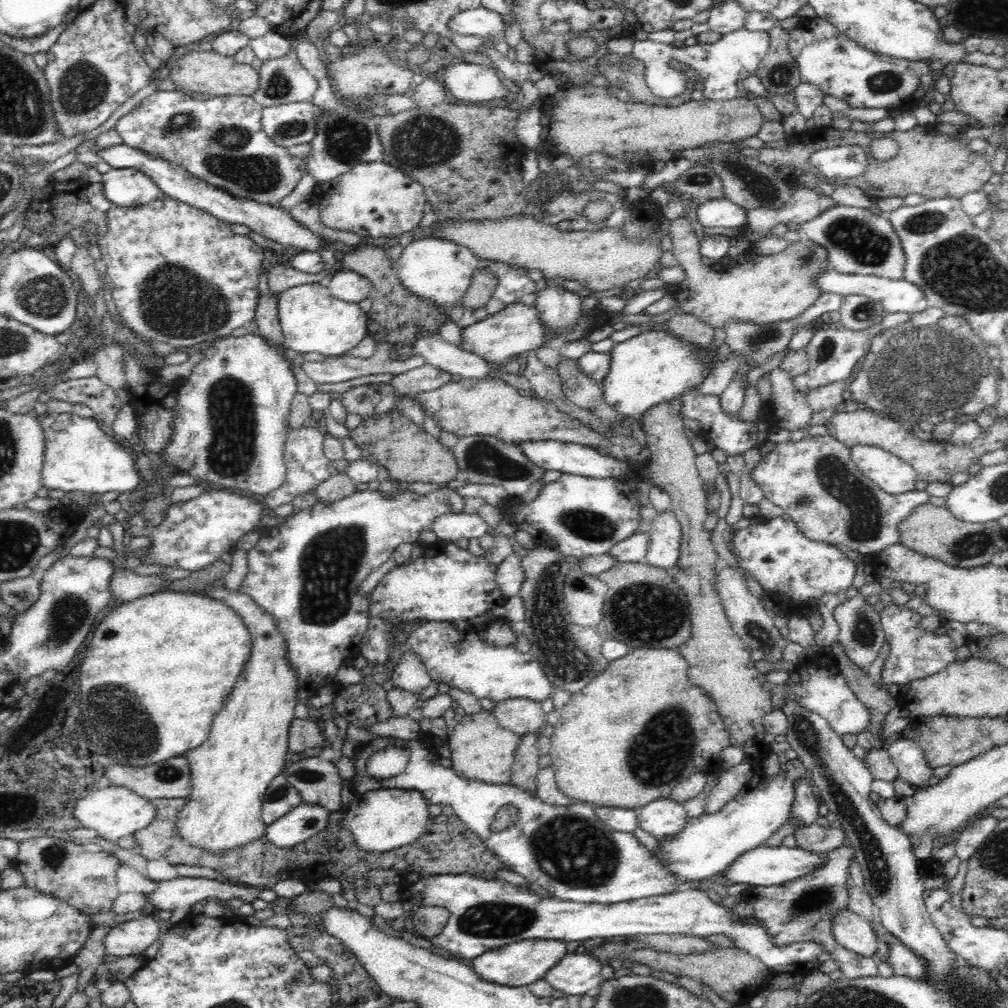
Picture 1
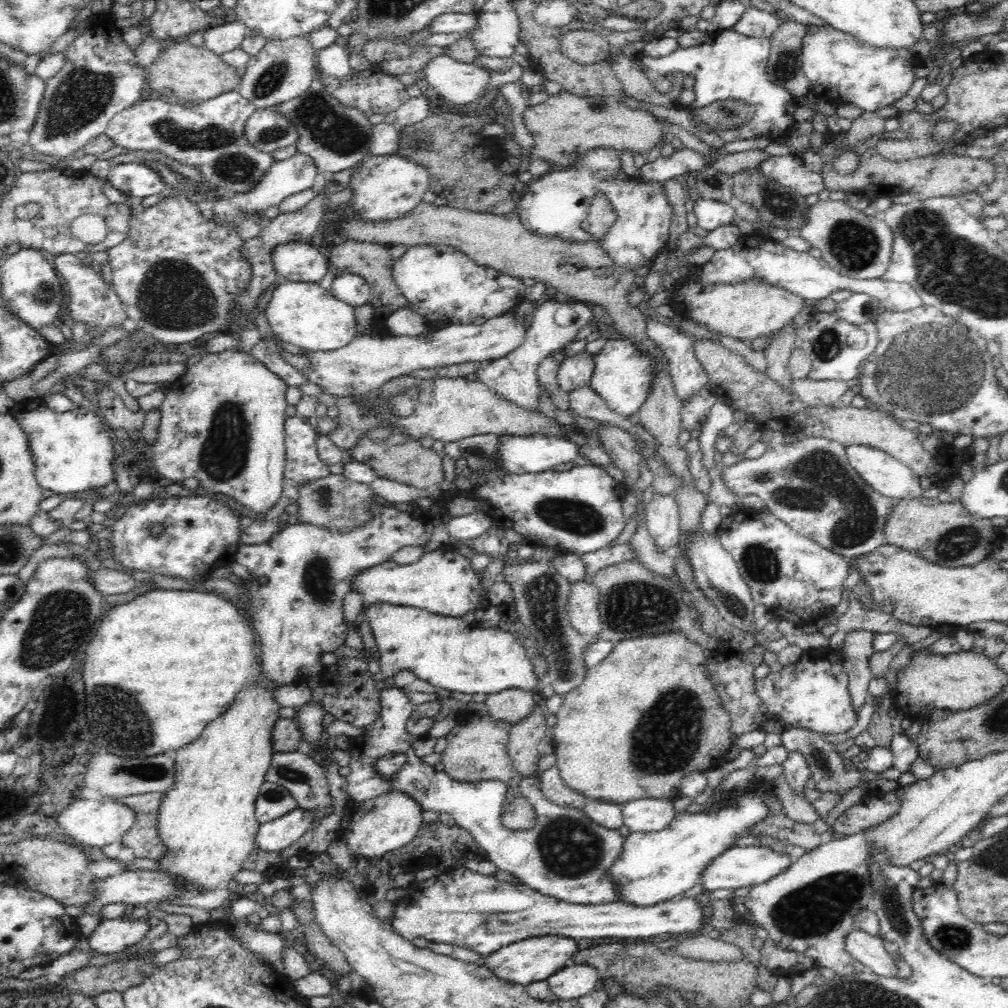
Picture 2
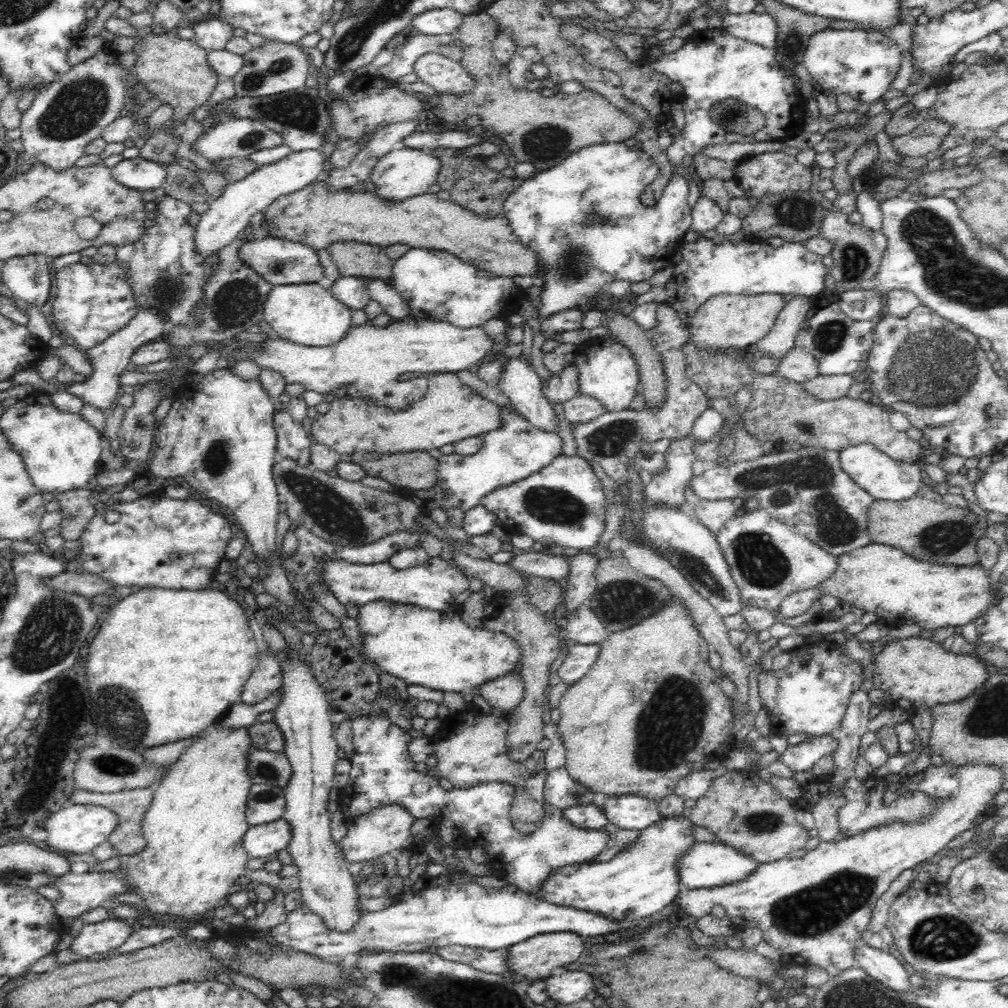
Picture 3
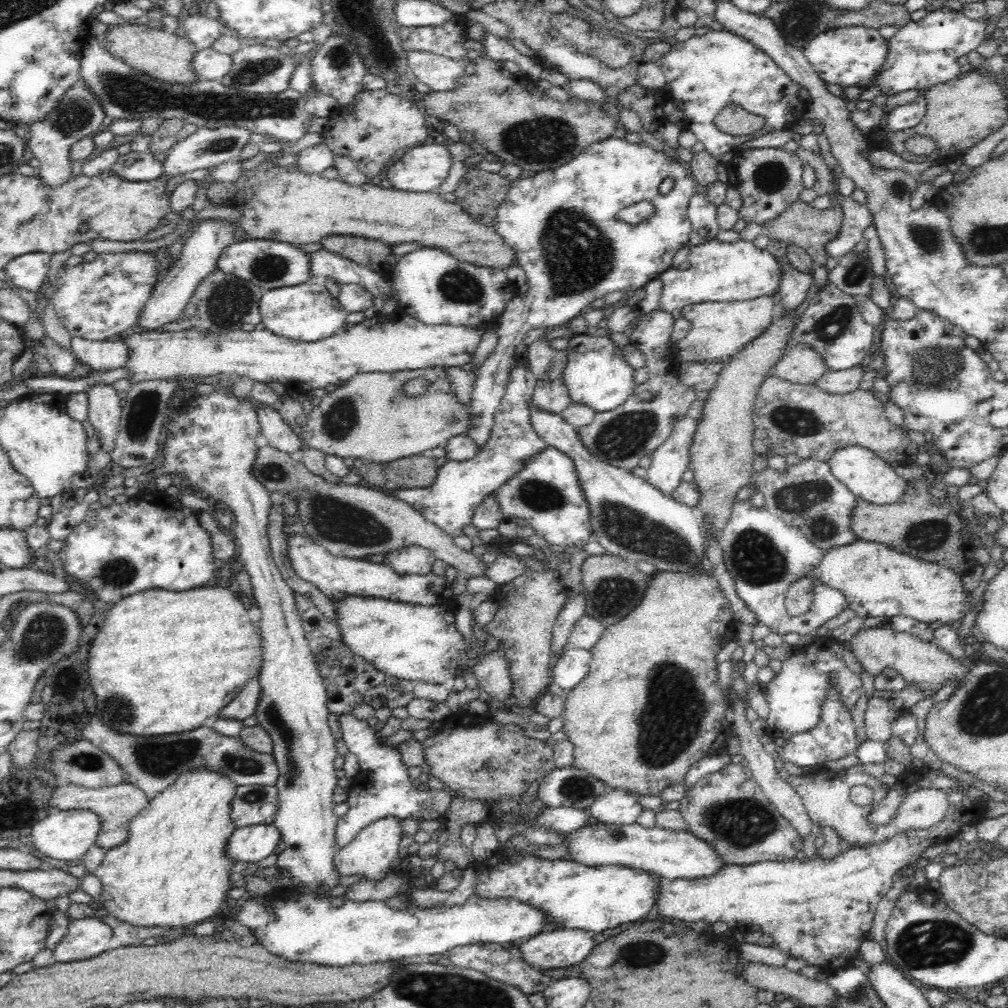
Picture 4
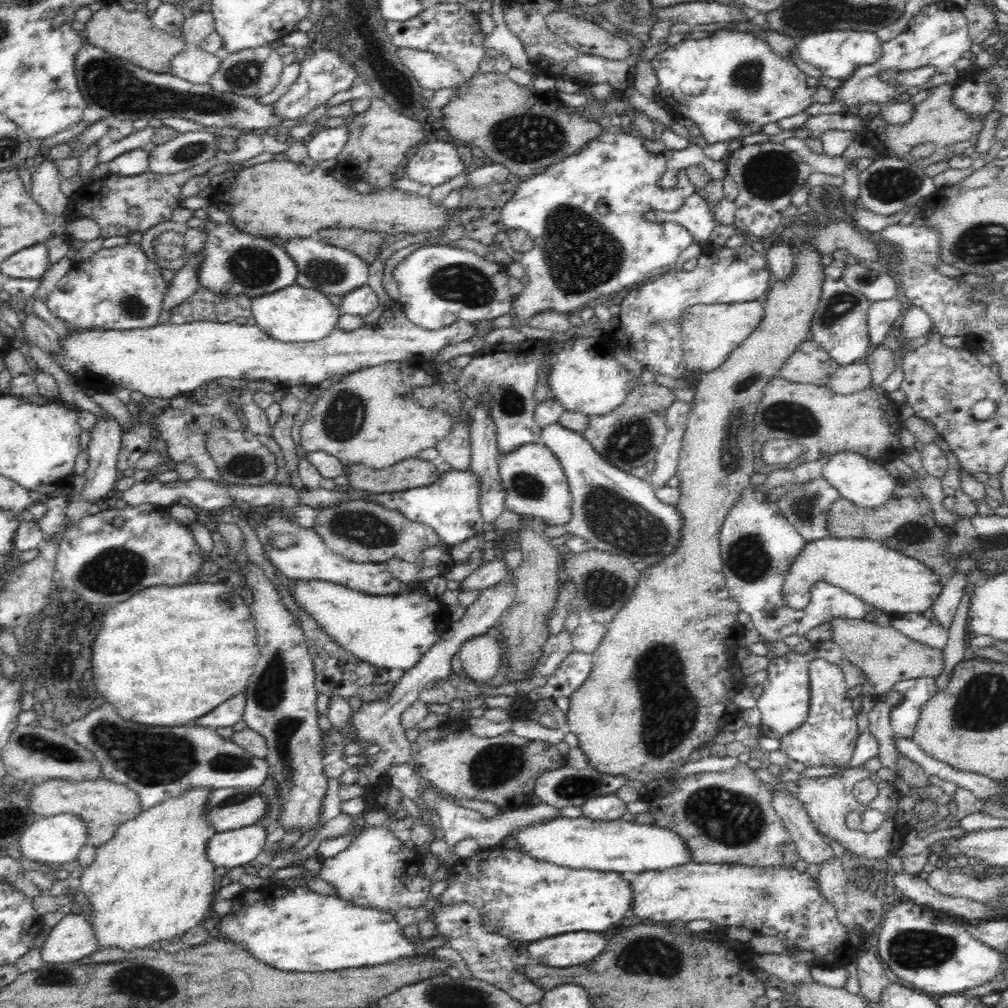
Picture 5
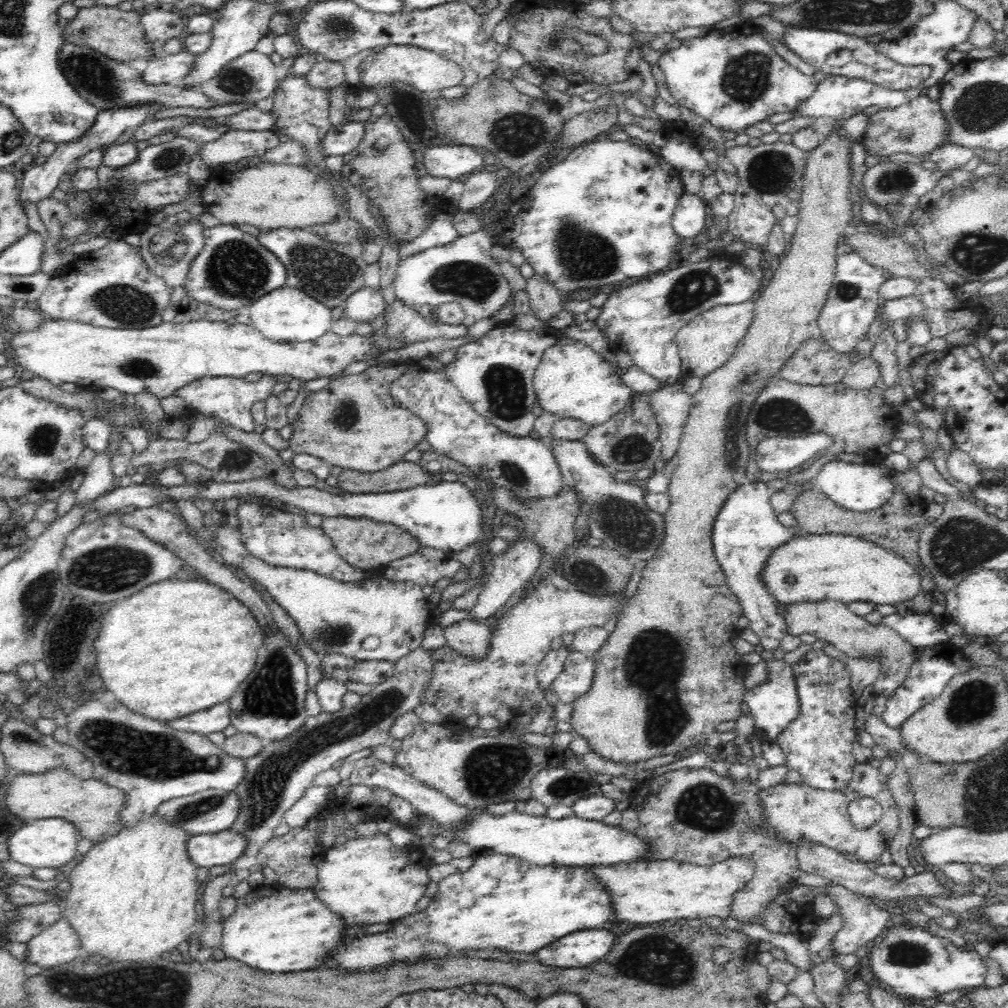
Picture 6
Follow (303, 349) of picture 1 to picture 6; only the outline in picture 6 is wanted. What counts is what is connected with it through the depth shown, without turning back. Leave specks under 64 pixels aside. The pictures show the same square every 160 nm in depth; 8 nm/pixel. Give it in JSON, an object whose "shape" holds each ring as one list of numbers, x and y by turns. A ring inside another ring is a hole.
{"shape":[[281,286,249,304,244,310,255,326,268,340,293,343,308,342,320,338,330,330,332,308,318,302,299,288]]}

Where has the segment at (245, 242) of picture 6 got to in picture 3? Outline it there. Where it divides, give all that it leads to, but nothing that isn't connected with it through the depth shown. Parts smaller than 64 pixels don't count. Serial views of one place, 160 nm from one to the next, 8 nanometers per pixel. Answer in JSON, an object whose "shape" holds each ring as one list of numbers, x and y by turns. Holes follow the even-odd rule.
{"shape":[[268,237,246,242,240,246,238,258,257,272,262,279,273,286,317,283,323,277,323,267,318,261,317,249,300,242,286,241,282,238]]}

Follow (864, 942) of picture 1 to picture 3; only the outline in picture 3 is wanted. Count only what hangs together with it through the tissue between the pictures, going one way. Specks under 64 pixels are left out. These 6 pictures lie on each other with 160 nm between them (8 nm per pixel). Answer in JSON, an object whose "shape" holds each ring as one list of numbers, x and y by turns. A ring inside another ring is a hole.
{"shape":[[858,942,855,949,855,963,888,989,900,993,917,991,909,981,911,971,901,960,889,952,874,949,864,942]]}

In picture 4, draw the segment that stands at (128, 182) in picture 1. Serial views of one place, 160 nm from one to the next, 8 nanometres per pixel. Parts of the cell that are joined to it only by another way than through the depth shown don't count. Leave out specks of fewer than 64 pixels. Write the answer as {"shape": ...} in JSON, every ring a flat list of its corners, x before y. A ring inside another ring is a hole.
{"shape":[[130,151,120,155,111,165,111,171,130,182,156,180,163,172,163,164,152,152]]}

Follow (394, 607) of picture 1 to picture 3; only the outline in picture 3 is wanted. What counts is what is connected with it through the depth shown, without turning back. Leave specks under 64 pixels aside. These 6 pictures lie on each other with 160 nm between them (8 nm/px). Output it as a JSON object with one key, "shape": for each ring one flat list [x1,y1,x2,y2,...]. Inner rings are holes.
{"shape":[[429,557,421,566,396,570,389,561,363,565,342,560,325,562,322,579,327,590,344,604,347,616,356,618,361,606,374,601,392,601,398,604,419,606,435,611,459,612,472,594,468,577,462,575,455,562,441,557]]}

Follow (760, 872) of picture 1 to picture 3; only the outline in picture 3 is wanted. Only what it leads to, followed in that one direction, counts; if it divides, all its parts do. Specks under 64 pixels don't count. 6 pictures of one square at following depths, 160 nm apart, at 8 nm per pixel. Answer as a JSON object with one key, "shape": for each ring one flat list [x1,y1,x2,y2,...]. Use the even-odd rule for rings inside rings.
{"shape":[[696,842,689,851,682,855,677,862,679,870,679,884,683,890,716,888,731,885,750,876,758,865,752,857,738,852,735,848,722,843]]}

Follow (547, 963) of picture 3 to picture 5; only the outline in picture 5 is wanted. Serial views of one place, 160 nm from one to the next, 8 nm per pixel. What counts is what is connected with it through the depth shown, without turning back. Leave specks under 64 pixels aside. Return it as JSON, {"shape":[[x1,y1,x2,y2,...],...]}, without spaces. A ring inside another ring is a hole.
{"shape":[[574,932,560,934,554,938,544,938,540,942,528,944,532,963,539,963,556,968,588,964,606,948,606,938,602,934]]}

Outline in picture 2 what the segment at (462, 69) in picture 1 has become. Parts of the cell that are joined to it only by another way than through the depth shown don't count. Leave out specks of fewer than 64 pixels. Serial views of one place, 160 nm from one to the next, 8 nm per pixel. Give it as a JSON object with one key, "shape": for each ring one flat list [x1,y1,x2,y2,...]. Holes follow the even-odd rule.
{"shape":[[446,54,431,58,423,68,426,82,450,104,467,105,481,99,490,70,477,64,464,64]]}

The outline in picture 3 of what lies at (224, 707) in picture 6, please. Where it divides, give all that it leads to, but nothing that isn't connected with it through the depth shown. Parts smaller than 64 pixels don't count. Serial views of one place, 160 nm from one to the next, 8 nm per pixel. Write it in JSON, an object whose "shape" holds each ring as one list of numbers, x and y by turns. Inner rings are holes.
{"shape":[[262,652,252,678,244,686,240,701,250,705,266,700,270,694,279,690,281,680,282,671,276,655,268,655,268,653]]}

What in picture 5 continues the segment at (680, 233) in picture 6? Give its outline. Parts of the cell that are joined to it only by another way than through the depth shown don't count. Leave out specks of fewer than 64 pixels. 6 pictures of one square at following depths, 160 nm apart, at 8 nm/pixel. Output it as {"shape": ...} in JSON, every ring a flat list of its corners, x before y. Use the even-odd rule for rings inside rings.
{"shape":[[697,192,691,194,676,212,646,212,644,219,656,223,676,222,688,230,694,243,704,246,717,225,707,200]]}

